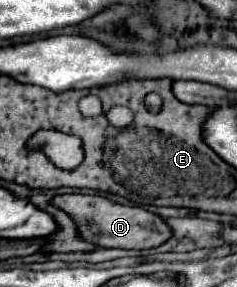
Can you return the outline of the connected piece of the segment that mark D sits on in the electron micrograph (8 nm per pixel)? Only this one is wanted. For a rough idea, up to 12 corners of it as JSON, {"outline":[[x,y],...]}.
{"outline":[[64,194],[84,240],[156,248],[172,228],[154,212],[102,196]]}

